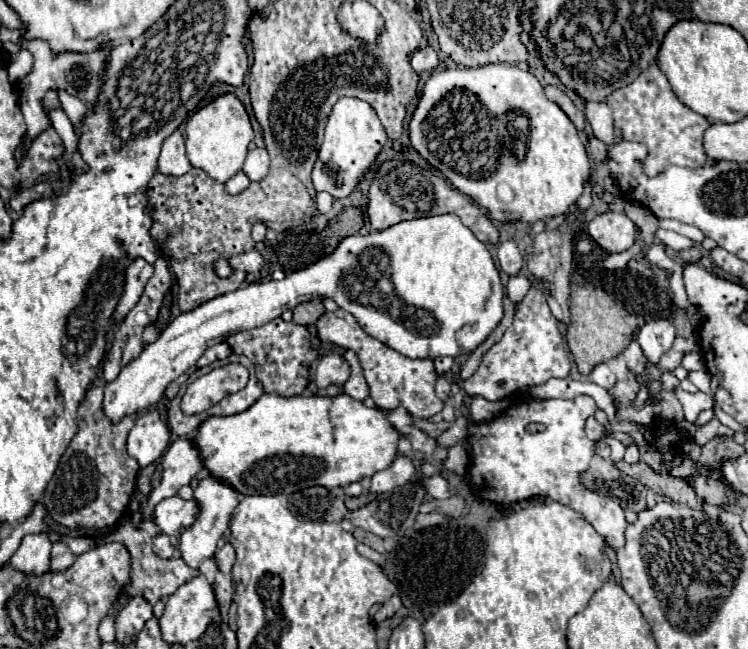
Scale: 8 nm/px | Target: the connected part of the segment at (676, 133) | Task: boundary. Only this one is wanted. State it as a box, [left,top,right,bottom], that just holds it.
[606,62,710,176]

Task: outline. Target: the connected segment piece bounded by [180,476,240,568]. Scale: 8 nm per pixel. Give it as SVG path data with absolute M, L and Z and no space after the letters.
M206 476L200 480L198 488L194 490L194 500L198 502L198 514L196 514L194 524L184 528L180 534L180 552L182 552L182 558L186 560L186 564L192 564L192 568L198 568L202 560L210 558L216 552L216 548L224 536L224 530L230 524L230 516L232 516L236 504L240 502L240 492L214 476Z

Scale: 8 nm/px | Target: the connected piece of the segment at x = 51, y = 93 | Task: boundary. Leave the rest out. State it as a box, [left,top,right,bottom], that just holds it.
[42,90,60,116]

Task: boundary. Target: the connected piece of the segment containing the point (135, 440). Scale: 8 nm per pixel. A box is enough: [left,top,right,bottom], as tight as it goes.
[128,410,170,468]

